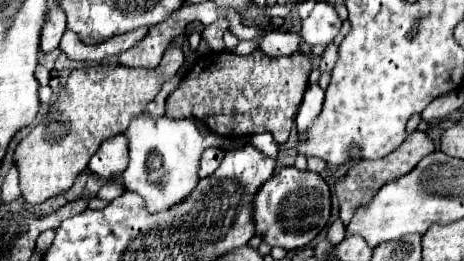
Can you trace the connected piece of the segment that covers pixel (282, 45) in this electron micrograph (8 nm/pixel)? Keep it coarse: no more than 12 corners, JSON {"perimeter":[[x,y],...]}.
{"perimeter":[[268,32],[260,40],[266,56],[290,56],[300,38],[290,32]]}

